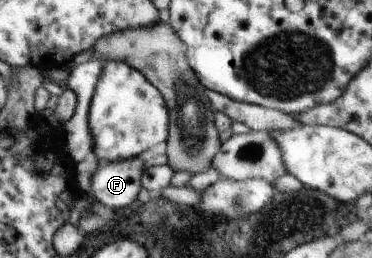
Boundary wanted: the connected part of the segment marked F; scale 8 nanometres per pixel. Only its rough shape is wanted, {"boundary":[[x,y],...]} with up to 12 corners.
{"boundary":[[141,157],[100,163],[89,194],[112,210],[141,191]]}

